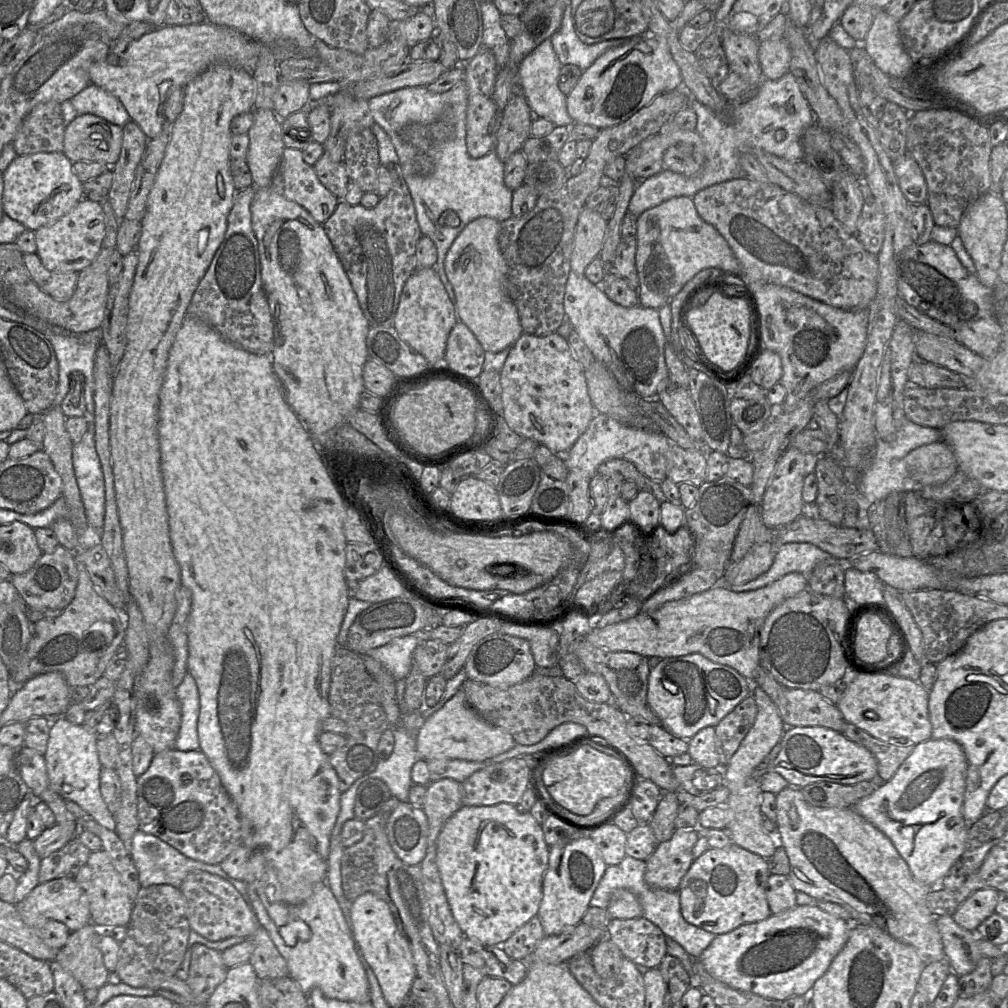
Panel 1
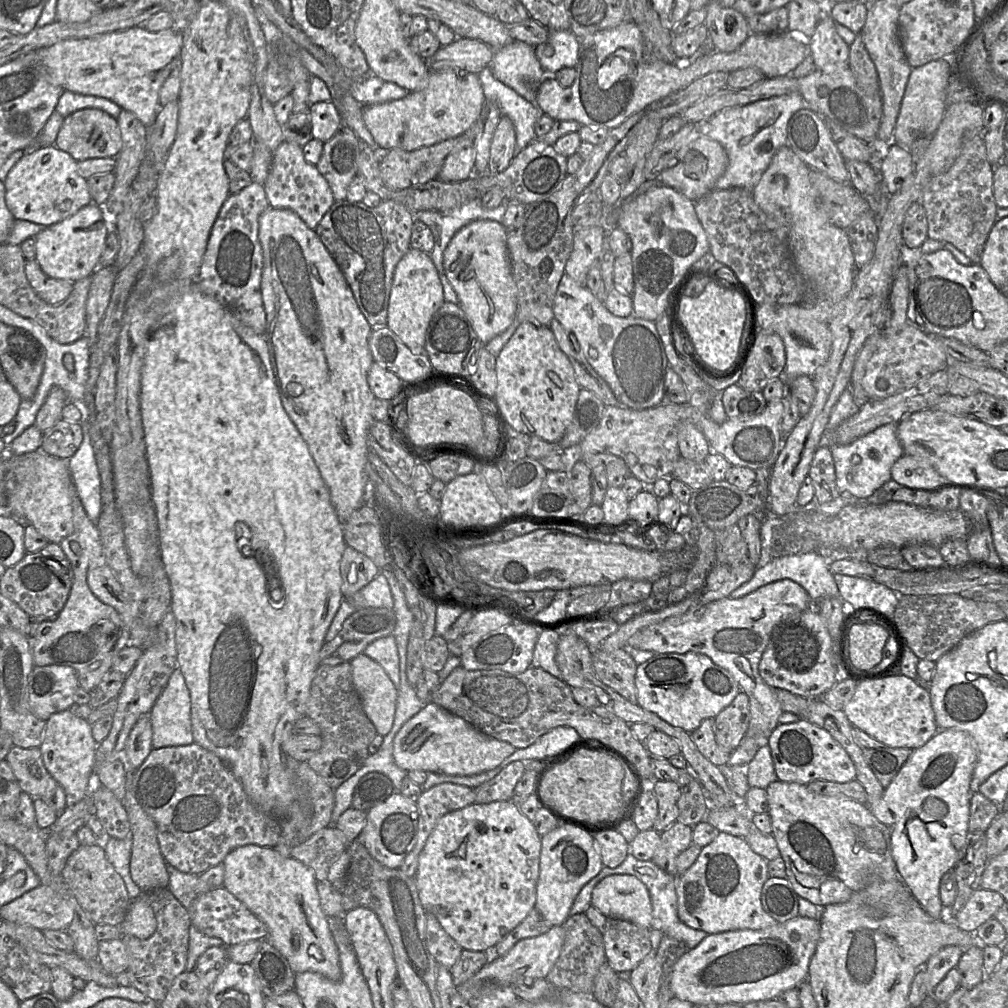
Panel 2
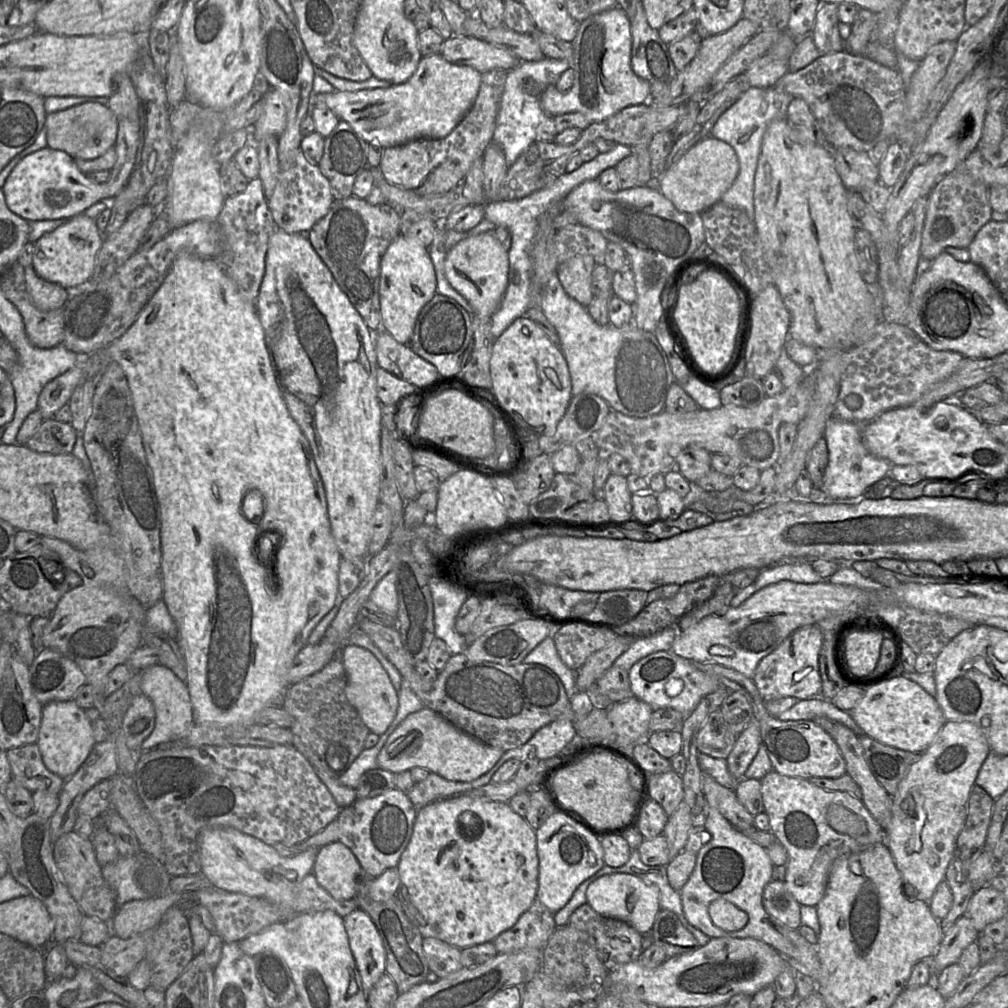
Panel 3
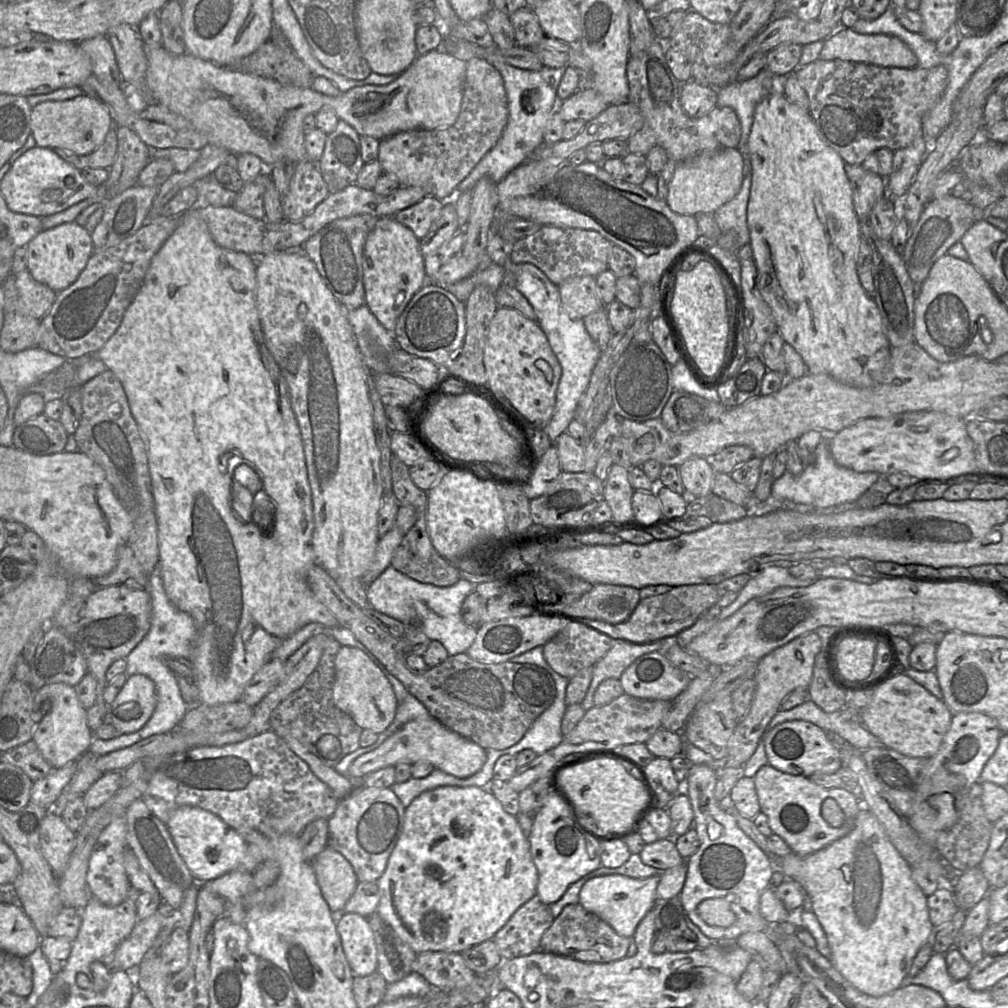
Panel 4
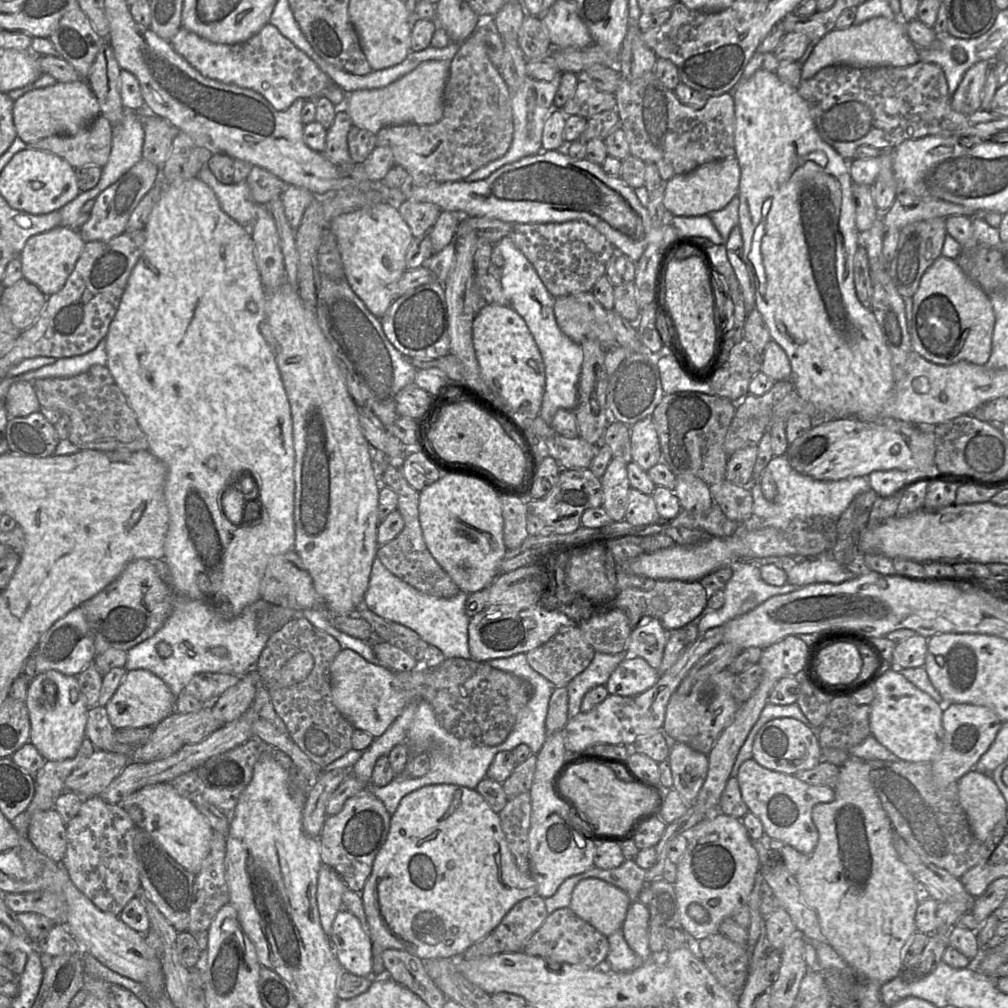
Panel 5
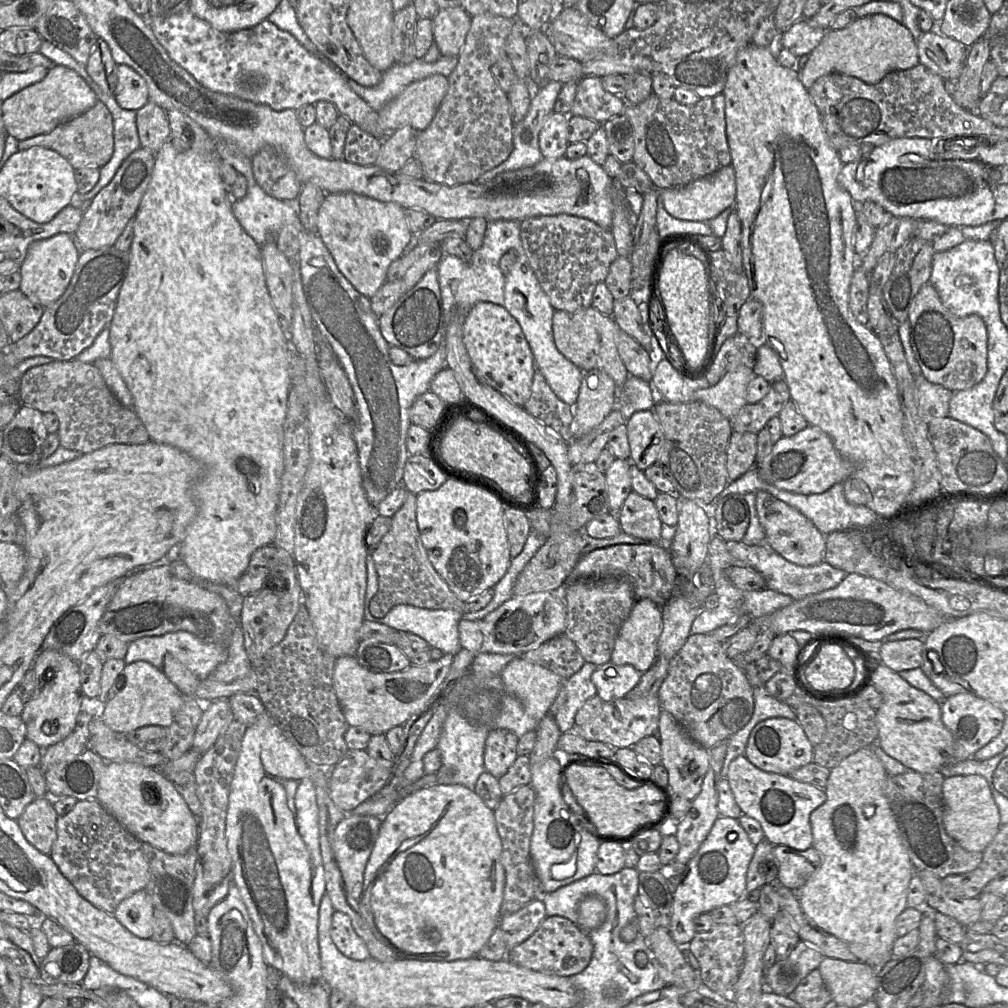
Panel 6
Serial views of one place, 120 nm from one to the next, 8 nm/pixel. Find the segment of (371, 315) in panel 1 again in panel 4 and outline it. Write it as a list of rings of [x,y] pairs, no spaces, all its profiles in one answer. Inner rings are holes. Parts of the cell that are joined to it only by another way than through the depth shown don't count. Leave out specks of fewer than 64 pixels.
[[[371,215],[337,219],[309,238],[299,249],[313,261],[331,293],[348,310],[366,304],[363,283],[363,250],[366,239],[378,219]]]

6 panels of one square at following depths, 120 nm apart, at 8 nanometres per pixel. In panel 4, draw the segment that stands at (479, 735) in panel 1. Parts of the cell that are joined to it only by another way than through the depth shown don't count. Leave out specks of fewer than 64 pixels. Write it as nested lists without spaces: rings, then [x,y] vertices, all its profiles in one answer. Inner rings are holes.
[[[433,717],[407,722],[396,733],[386,739],[377,749],[356,758],[351,764],[348,777],[362,779],[363,776],[398,763],[414,764],[427,761],[434,768],[457,778],[467,778],[477,773],[486,761],[485,749],[445,727]]]

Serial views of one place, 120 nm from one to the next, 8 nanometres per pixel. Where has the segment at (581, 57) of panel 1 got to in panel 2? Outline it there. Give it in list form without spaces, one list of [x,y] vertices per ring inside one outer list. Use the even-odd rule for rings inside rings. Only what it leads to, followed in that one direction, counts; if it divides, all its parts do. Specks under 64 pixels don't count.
[[[571,30],[550,31],[546,42],[535,47],[535,54],[545,72],[554,76],[562,68],[574,68],[579,41]]]

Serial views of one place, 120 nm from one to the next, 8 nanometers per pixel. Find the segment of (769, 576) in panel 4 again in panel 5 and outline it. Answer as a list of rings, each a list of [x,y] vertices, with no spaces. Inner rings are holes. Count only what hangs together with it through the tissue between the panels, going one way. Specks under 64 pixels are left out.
[[[739,560],[730,566],[733,569],[733,574],[724,589],[725,604],[716,611],[709,611],[707,607],[699,616],[698,628],[700,634],[726,624],[773,596],[787,594],[801,588],[792,584],[774,586],[766,583],[761,577],[761,565],[749,561]],[[750,597],[754,598],[754,602],[748,602]]]

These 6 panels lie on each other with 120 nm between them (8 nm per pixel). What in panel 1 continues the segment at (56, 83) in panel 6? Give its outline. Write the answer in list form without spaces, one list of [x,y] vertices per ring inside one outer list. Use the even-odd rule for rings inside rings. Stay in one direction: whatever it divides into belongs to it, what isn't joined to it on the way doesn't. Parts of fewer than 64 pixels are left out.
[[[91,113],[79,114],[65,128],[63,153],[73,163],[101,162],[113,166],[122,146],[122,127]]]

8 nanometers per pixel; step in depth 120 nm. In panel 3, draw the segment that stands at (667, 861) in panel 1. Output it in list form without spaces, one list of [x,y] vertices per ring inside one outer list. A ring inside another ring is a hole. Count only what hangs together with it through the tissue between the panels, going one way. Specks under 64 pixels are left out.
[[[683,800],[675,812],[669,817],[663,831],[663,835],[668,842],[669,850],[671,851],[671,858],[674,858],[685,850],[689,831],[693,825],[694,817],[691,814],[689,806]]]

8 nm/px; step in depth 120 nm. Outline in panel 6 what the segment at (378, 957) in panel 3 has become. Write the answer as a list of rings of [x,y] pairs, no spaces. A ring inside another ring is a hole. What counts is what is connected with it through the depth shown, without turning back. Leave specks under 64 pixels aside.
[[[339,911],[332,915],[330,937],[338,951],[345,957],[363,961],[370,957],[364,941],[354,931],[350,918]]]

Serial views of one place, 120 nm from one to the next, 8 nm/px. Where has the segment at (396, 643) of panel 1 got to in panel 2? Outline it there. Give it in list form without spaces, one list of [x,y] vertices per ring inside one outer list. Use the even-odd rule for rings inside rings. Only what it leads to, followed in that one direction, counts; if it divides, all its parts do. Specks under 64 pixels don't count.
[[[393,635],[376,639],[365,648],[363,653],[384,669],[395,688],[400,687],[399,655]]]

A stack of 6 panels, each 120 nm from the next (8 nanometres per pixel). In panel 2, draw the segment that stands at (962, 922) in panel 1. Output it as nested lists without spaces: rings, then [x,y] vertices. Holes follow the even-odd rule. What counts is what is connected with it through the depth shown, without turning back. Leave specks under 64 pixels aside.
[[[980,887],[971,895],[953,921],[961,930],[975,933],[980,925],[994,917],[1004,903],[1000,893]]]

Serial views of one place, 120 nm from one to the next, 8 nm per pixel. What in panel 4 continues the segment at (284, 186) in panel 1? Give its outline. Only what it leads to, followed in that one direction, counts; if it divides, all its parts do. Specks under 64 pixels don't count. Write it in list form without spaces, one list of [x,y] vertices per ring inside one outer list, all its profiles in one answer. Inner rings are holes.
[[[309,160],[297,163],[289,191],[281,200],[284,219],[287,221],[304,219],[329,194],[318,165]]]

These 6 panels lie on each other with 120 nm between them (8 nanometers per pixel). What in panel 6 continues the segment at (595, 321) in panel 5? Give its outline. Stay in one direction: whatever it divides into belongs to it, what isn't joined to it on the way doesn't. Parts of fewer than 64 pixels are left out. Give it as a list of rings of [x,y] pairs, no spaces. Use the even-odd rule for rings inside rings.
[[[592,306],[573,313],[555,310],[552,329],[559,352],[582,371],[602,370],[613,379],[617,387],[627,380],[629,372],[617,348],[620,329],[612,316],[605,316]]]

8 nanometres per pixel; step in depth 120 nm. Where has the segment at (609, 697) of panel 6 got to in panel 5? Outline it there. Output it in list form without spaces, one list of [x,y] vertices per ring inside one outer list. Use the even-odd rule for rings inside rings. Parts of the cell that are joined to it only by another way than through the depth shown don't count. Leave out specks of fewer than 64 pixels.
[[[643,658],[625,659],[609,677],[606,688],[610,695],[635,696],[653,687],[661,674]]]

